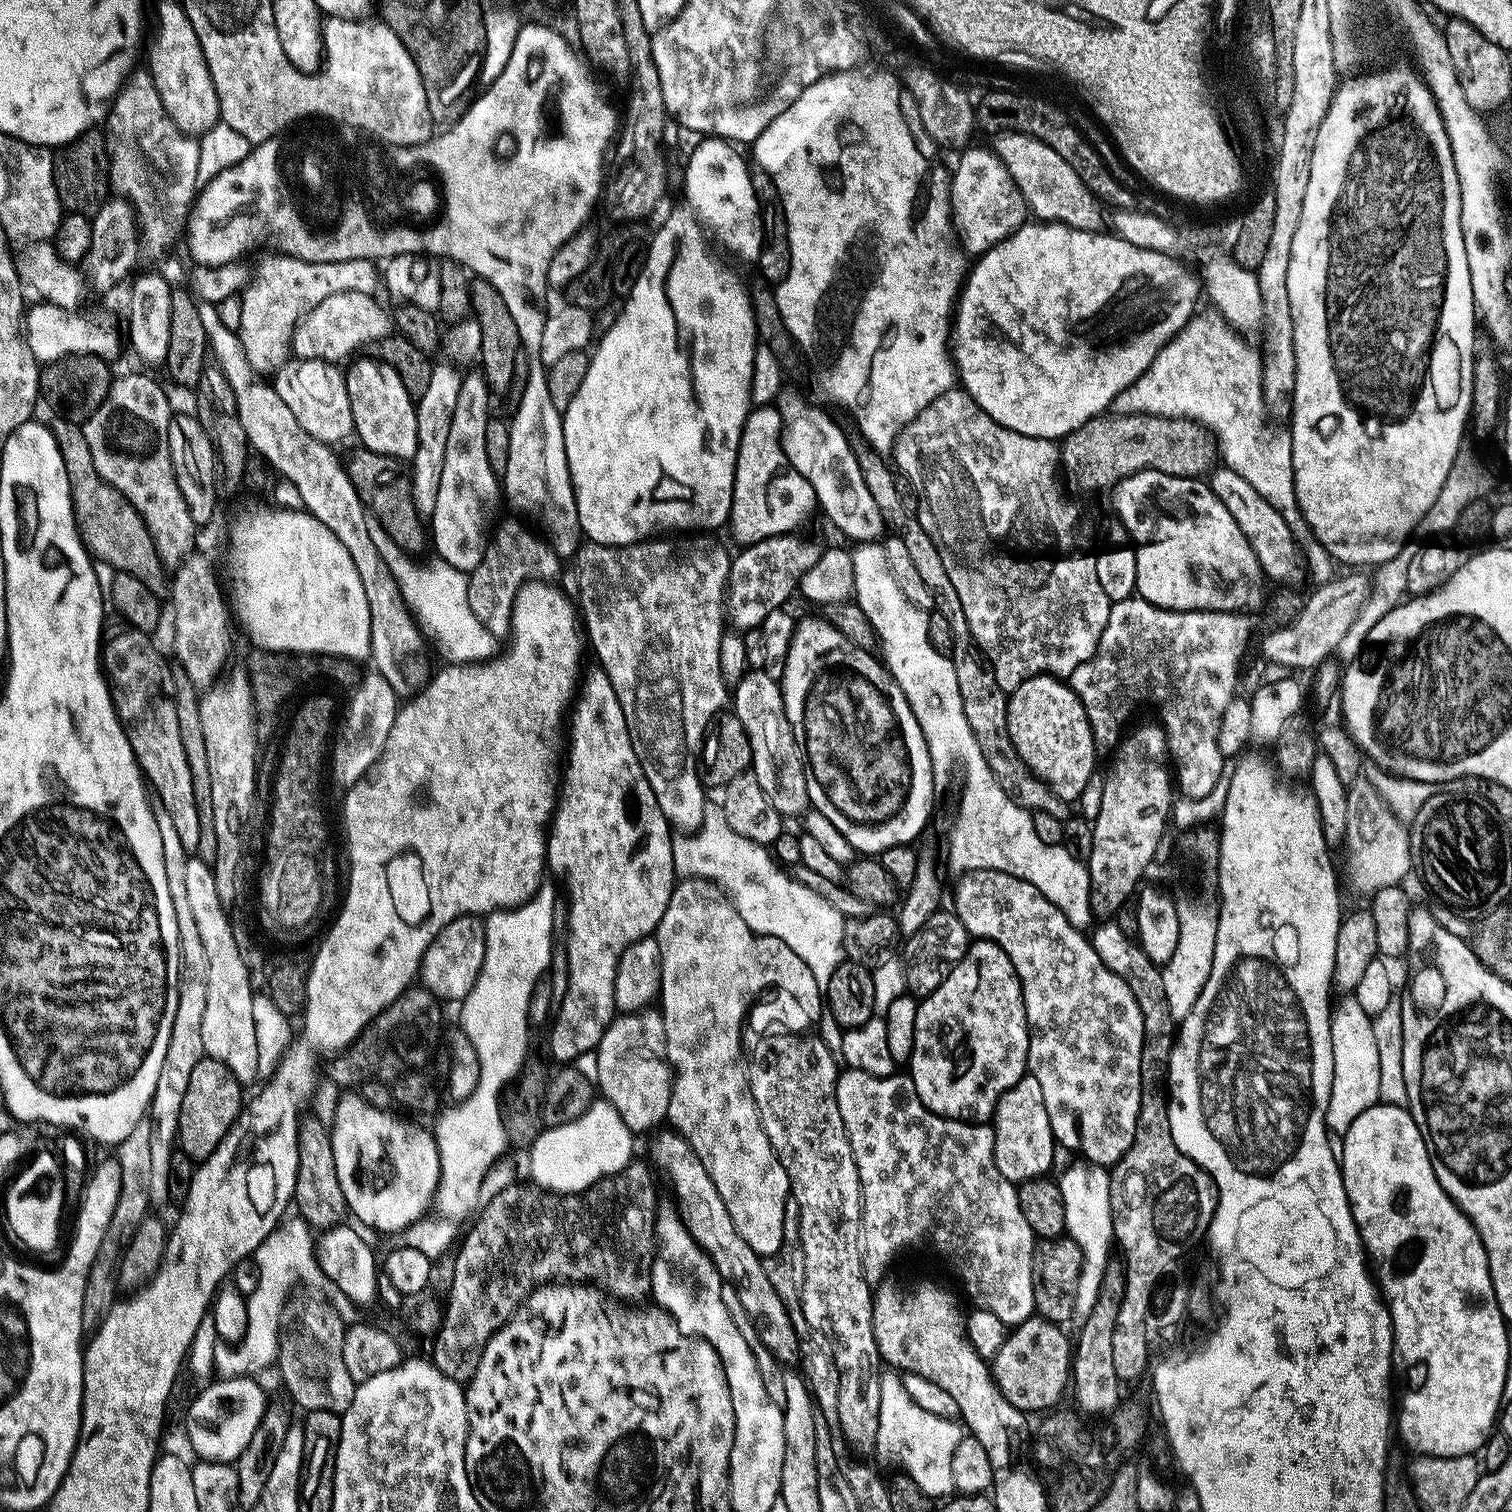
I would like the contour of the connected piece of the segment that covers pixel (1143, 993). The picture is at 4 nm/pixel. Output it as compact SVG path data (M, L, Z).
M1115 922L1098 924L1090 932L1092 945L1098 958L1102 958L1102 962L1111 968L1114 974L1118 974L1118 978L1122 978L1126 982L1126 986L1130 986L1130 994L1134 994L1134 998L1138 1002L1138 1010L1142 1014L1145 1042L1168 1044L1172 1048L1176 1045L1178 1021L1170 1014L1170 1006L1166 1006L1163 971L1147 958L1139 943L1133 937L1125 934Z

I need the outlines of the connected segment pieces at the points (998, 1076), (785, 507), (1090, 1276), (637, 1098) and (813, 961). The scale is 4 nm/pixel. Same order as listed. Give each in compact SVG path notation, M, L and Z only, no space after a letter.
M973 939L964 957L953 966L938 990L923 997L916 1009L910 1075L918 1090L918 1098L930 1111L950 1120L991 1121L997 1100L1025 1075L1029 1039L1024 995L1014 962L1006 958L1006 952L994 941Z
M756 406L749 411L744 429L740 435L740 448L736 452L736 477L732 487L732 515L730 529L736 535L736 540L743 546L751 546L772 537L783 537L796 531L800 522L817 507L816 495L810 482L792 465L787 453L784 452L784 434L786 420L780 417L779 407Z
M1079 1163L1070 1165L1058 1176L1058 1183L1062 1190L1062 1202L1066 1206L1067 1235L1081 1248L1084 1258L1074 1293L1077 1317L1083 1318L1090 1314L1090 1310L1094 1310L1101 1298L1100 1287L1104 1284L1104 1271L1108 1268L1108 1251L1114 1248L1114 1237L1109 1173L1095 1164Z
M642 1010L640 1020L628 1020L624 1017L624 1022L617 1022L614 1019L602 1034L594 1052L594 1080L598 1085L599 1095L612 1104L614 1110L618 1110L622 1122L634 1134L644 1131L647 1133L659 1125L659 1120L663 1121L667 1117L670 1106L674 1073L668 1062L656 1062L646 1056L646 1052L668 1052L666 1040L654 1040L652 1036L666 1036L664 1018L659 1011Z
M705 803L704 824L695 838L673 839L672 861L680 880L696 877L723 889L752 932L782 938L782 942L810 966L820 993L827 993L830 974L834 974L840 961L845 959L842 942L845 913L840 913L814 889L791 880L765 845L750 842L734 831L730 822L726 822L723 803Z

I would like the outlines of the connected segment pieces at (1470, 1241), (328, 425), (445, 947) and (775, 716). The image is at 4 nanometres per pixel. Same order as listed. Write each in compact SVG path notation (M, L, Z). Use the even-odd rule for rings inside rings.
M1377 1102L1372 1108L1367 1108L1350 1126L1350 1130L1343 1133L1344 1156L1342 1152L1342 1175L1344 1189L1348 1195L1348 1204L1352 1207L1352 1217L1356 1228L1360 1231L1360 1242L1364 1245L1370 1257L1374 1270L1382 1270L1378 1277L1379 1287L1382 1289L1383 1299L1392 1314L1392 1342L1394 1356L1404 1368L1416 1368L1416 1388L1412 1388L1404 1396L1404 1401L1398 1404L1398 1424L1400 1420L1400 1436L1413 1448L1413 1453L1425 1456L1470 1456L1483 1449L1489 1436L1493 1435L1498 1424L1500 1405L1505 1399L1504 1383L1508 1380L1508 1328L1504 1316L1494 1294L1492 1279L1488 1273L1488 1255L1484 1243L1476 1232L1472 1221L1460 1211L1460 1207L1446 1194L1446 1190L1438 1182L1434 1174L1432 1158L1428 1154L1428 1147L1414 1122L1412 1113L1407 1107L1398 1104ZM1396 1260L1398 1270L1390 1268Z
M300 360L280 368L274 376L278 398L290 406L290 414L306 429L306 434L318 438L323 444L336 446L339 440L353 435L350 394L346 390L346 376L335 363L327 360Z
M469 914L454 918L430 942L418 973L423 987L429 988L441 1001L463 1001L470 994L474 982L478 982L478 974L482 970L482 962L486 958L485 921L479 915Z
M762 670L745 671L734 684L734 704L735 700L734 711L742 726L746 726L746 734L750 738L751 775L756 777L758 786L762 786L766 798L770 798L774 810L778 810L781 817L803 813L809 807L804 758L798 754L794 730L784 709L781 681L770 678L770 674Z

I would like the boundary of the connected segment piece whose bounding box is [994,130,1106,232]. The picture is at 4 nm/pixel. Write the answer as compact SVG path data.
M1004 130L997 136L1000 137L994 145L995 154L1016 184L1027 211L1031 215L1033 212L1037 221L1067 224L1069 228L1077 228L1083 232L1100 232L1103 229L1106 218L1100 214L1099 201L1085 187L1082 178L1078 178L1070 162L1062 158L1062 154L1054 154L1050 146L1038 142L1038 138L1027 136L1024 132Z

